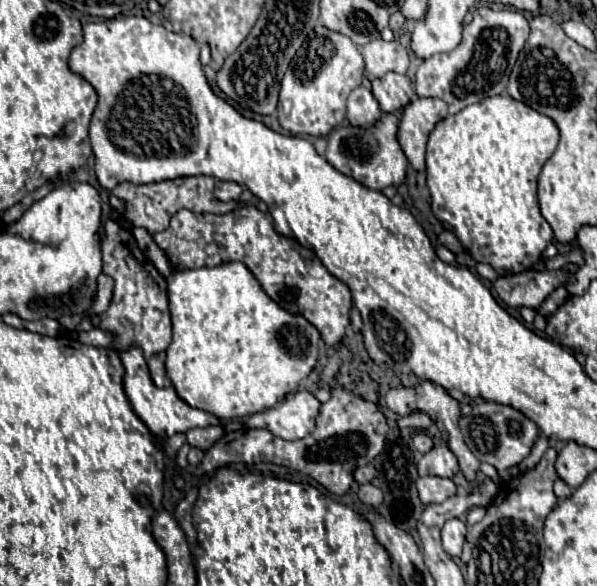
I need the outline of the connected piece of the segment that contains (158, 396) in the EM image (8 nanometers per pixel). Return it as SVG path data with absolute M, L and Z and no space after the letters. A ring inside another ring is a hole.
M129 347L125 351L119 351L119 357L123 361L125 373L123 373L123 389L127 395L127 401L131 403L133 411L139 415L139 419L143 419L143 423L147 423L147 427L151 429L153 435L157 437L173 437L179 431L189 431L193 427L207 427L207 425L219 425L219 419L211 413L205 413L201 409L193 409L189 407L175 391L167 391L167 389L159 389L155 387L155 383L151 381L149 369L147 369L147 361L143 357L141 347Z

